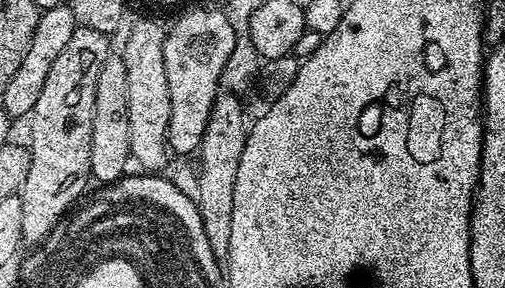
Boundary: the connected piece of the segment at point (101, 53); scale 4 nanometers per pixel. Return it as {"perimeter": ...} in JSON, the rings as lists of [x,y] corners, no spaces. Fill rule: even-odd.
{"perimeter":[[[84,25],[76,27],[72,37],[69,38],[68,45],[61,50],[61,56],[55,60],[52,69],[49,70],[49,75],[45,78],[45,87],[41,87],[41,96],[37,98],[37,107],[33,107],[31,112],[29,175],[17,195],[21,199],[21,225],[25,225],[25,231],[33,231],[33,242],[47,241],[54,229],[56,232],[57,226],[76,204],[74,201],[86,191],[87,181],[92,180],[89,147],[93,143],[93,103],[97,100],[97,78],[101,67],[105,64],[105,59],[113,53],[107,41],[110,41],[108,34],[93,31],[93,27]]]}

